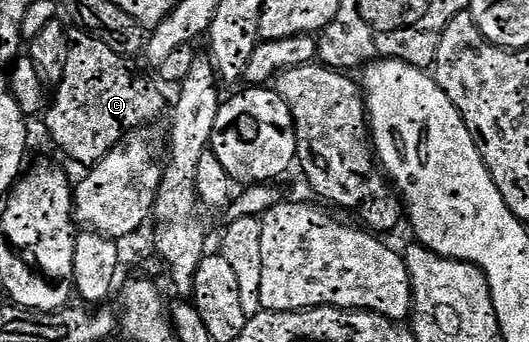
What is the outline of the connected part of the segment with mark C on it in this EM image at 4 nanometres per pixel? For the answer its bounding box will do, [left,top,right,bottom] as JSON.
[45,31,168,167]

